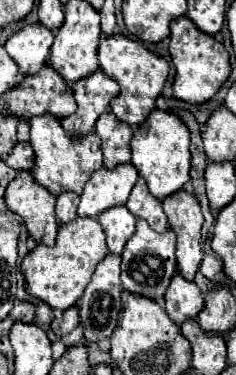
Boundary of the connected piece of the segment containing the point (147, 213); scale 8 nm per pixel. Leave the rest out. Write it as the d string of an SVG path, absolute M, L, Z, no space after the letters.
M142 178L136 180L126 206L130 208L130 212L136 218L148 220L148 224L156 232L164 232L168 228L168 220L166 220L166 214L162 210L162 202L148 192L148 186L146 186L146 182Z

